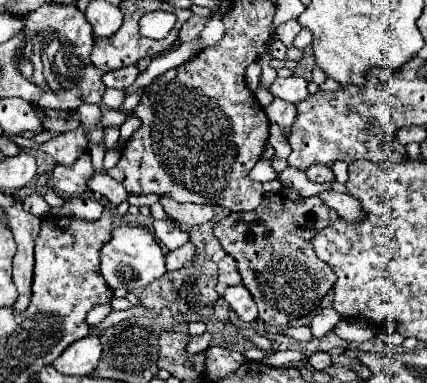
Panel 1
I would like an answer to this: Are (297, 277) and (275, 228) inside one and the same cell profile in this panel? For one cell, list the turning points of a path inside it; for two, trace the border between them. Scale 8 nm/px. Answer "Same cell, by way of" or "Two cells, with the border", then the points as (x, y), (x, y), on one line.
Same cell, by way of (290, 250)

